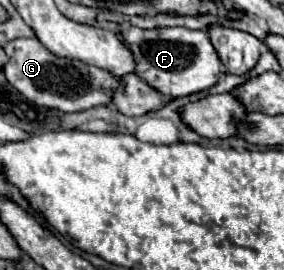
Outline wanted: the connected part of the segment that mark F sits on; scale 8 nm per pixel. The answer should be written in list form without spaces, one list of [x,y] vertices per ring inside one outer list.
[[[129,28],[121,34],[125,44],[131,48],[137,68],[135,72],[153,88],[157,88],[167,98],[179,98],[197,94],[217,84],[221,76],[221,60],[215,52],[209,36],[201,30],[187,28]]]

